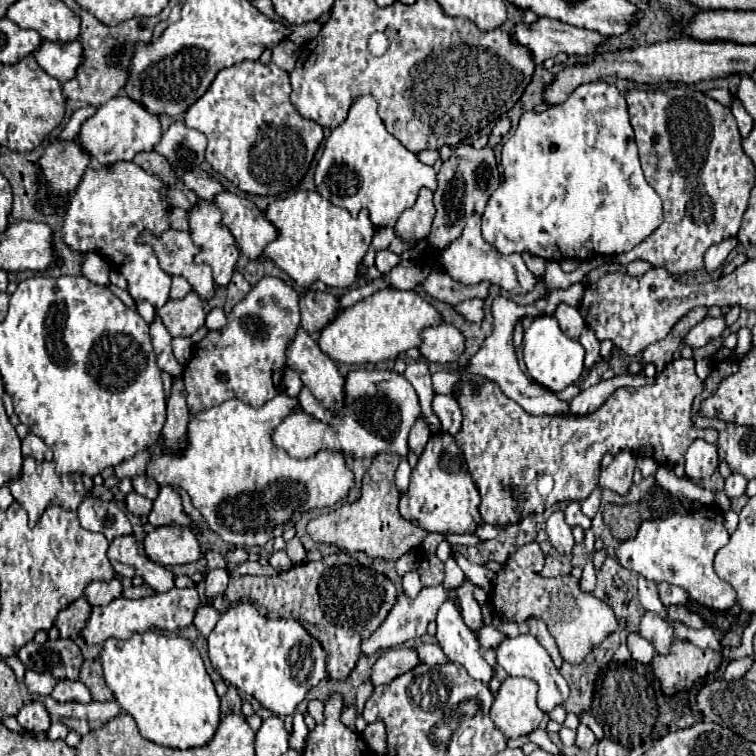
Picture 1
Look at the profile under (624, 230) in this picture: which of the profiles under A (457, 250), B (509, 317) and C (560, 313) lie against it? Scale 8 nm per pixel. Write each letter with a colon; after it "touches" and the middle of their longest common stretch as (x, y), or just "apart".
A: touches (491, 243)
B: apart
C: apart

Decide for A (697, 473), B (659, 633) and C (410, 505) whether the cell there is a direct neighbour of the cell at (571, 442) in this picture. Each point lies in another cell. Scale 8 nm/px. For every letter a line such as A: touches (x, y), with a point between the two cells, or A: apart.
A: touches (691, 443)
B: apart
C: touches (471, 477)

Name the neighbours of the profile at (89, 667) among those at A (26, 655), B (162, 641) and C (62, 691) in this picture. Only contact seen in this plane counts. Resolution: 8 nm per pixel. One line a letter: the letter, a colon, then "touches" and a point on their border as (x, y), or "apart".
A: touches (80, 668)
B: touches (104, 679)
C: touches (87, 687)

